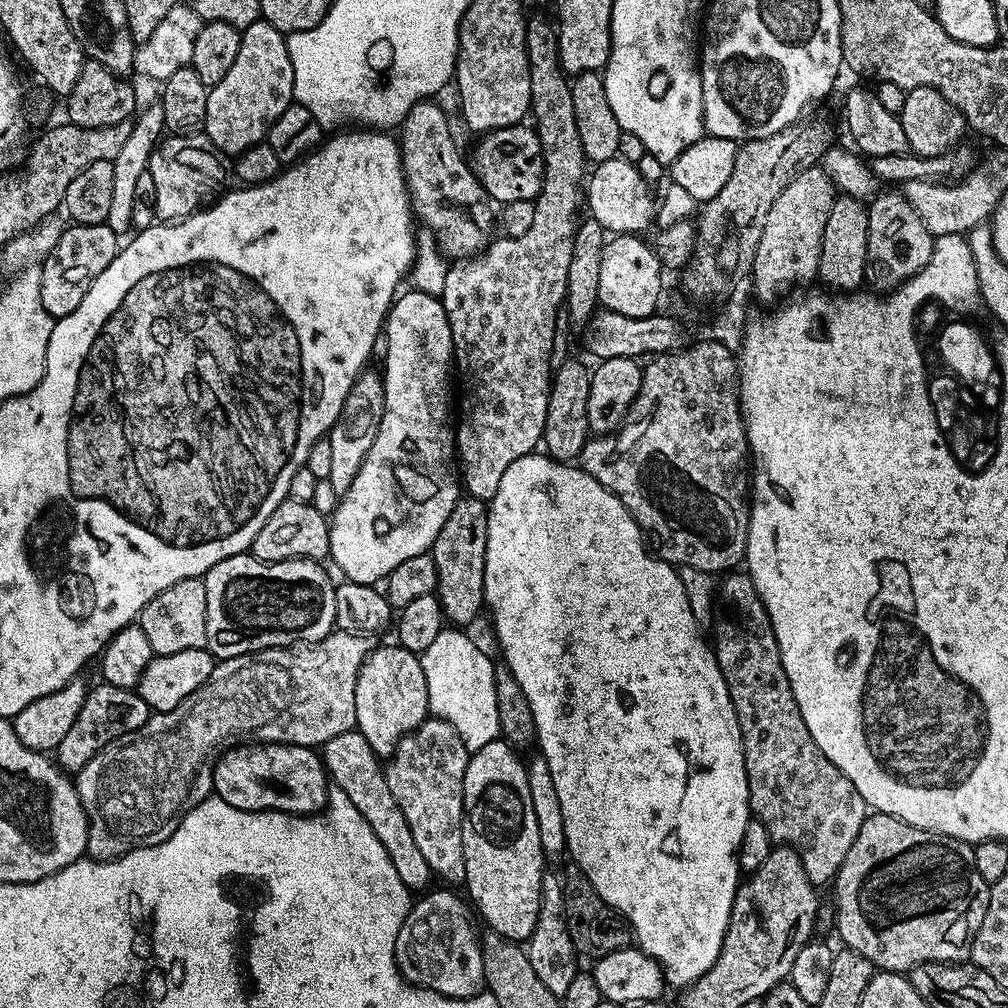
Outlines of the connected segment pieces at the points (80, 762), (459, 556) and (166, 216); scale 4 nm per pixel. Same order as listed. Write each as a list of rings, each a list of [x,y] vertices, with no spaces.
[[[103,682],[97,684],[97,688],[89,691],[78,718],[74,718],[74,726],[70,726],[66,738],[62,738],[54,753],[56,763],[69,774],[80,772],[82,766],[86,766],[86,762],[90,762],[90,758],[94,758],[94,754],[103,750],[110,741],[141,728],[150,715],[148,703],[140,697],[139,691]]]
[[[464,494],[457,500],[446,526],[438,530],[430,549],[436,577],[435,595],[440,597],[444,619],[452,626],[468,626],[479,614],[484,602],[484,571],[486,570],[486,538],[488,537],[488,504]]]
[[[165,135],[150,154],[147,172],[154,178],[154,207],[156,220],[175,222],[185,220],[202,208],[207,208],[225,191],[224,164],[221,153],[207,136]]]

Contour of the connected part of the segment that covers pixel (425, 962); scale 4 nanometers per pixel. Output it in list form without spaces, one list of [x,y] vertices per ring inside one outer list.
[[[431,892],[413,903],[398,930],[396,965],[407,983],[429,988],[447,998],[464,1000],[485,987],[481,933],[476,932],[477,921],[463,899],[460,901],[452,892]]]

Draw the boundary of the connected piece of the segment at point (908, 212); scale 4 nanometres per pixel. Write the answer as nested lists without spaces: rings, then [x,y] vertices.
[[[881,191],[879,194],[873,195],[870,203],[867,205],[868,241],[866,242],[866,262],[868,263],[868,270],[866,280],[869,285],[872,283],[877,288],[873,289],[880,294],[891,293],[893,290],[899,288],[904,281],[924,269],[926,262],[930,262],[934,239],[930,234],[930,230],[926,230],[926,222],[922,222],[922,218],[918,218],[914,206],[910,206],[910,202],[904,196],[903,191],[884,191],[888,192],[882,193],[883,191]]]

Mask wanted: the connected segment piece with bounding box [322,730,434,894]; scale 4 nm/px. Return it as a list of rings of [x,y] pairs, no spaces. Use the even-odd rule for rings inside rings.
[[[349,730],[330,738],[322,746],[322,759],[324,771],[328,773],[331,783],[350,798],[350,802],[370,822],[374,834],[378,834],[378,842],[390,854],[390,862],[394,862],[394,870],[398,870],[398,878],[408,891],[413,894],[420,894],[429,887],[431,880],[434,880],[434,873],[430,862],[418,850],[418,842],[414,842],[414,834],[410,834],[410,826],[406,826],[406,816],[394,802],[394,794],[390,794],[390,786],[386,786],[386,778],[381,761],[376,751],[366,742],[366,738],[358,730]]]

